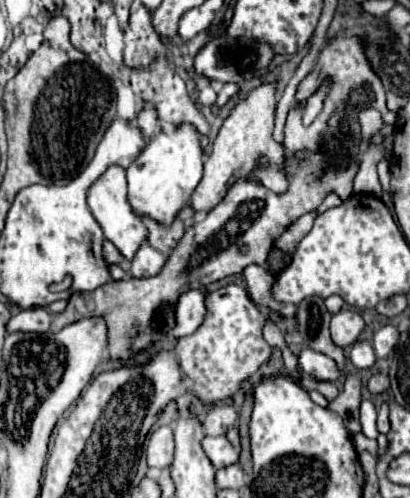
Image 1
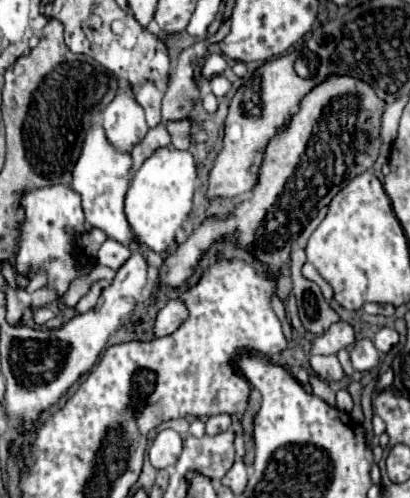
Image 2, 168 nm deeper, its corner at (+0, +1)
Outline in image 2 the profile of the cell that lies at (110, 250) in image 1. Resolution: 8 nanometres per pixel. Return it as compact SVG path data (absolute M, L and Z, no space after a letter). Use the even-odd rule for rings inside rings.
M107 239L107 241L101 245L99 253L97 253L97 261L99 261L101 265L107 265L107 267L115 269L115 271L117 271L129 257L131 257L129 247L123 245L123 243L119 243L119 241L115 241L115 239Z

